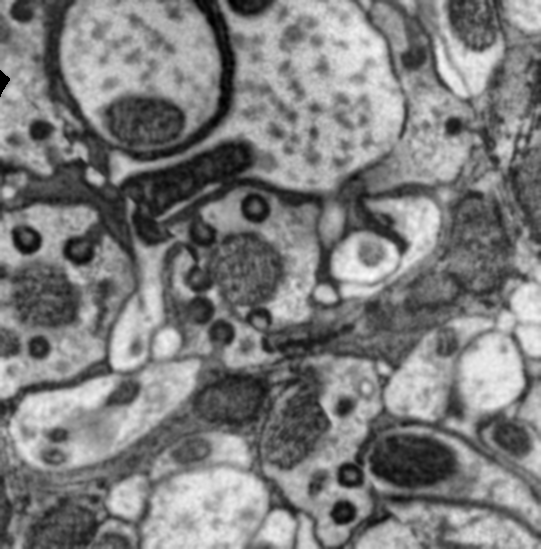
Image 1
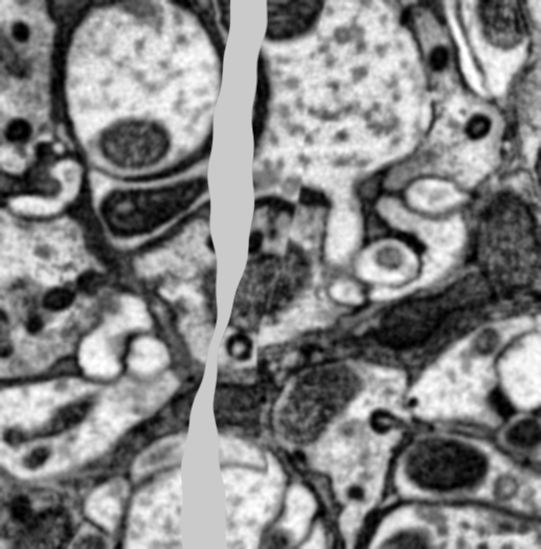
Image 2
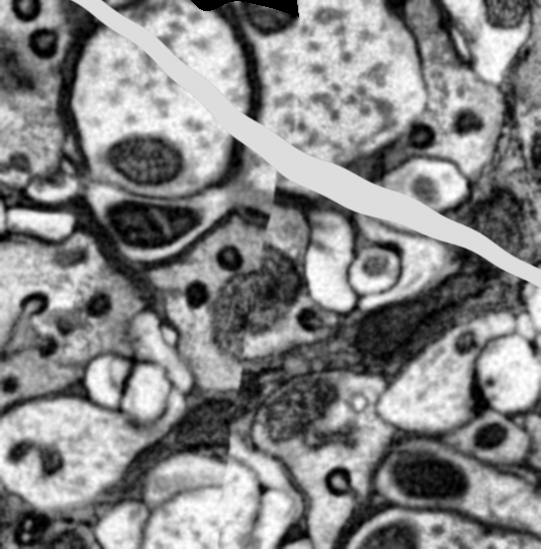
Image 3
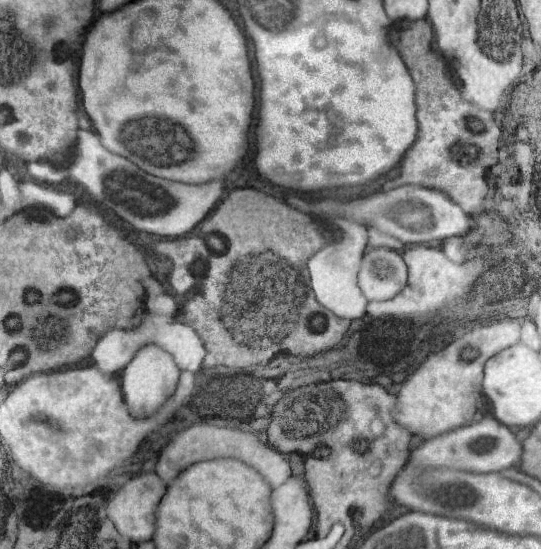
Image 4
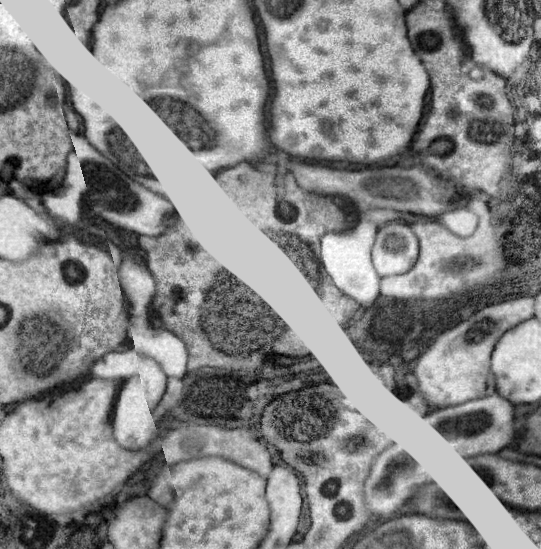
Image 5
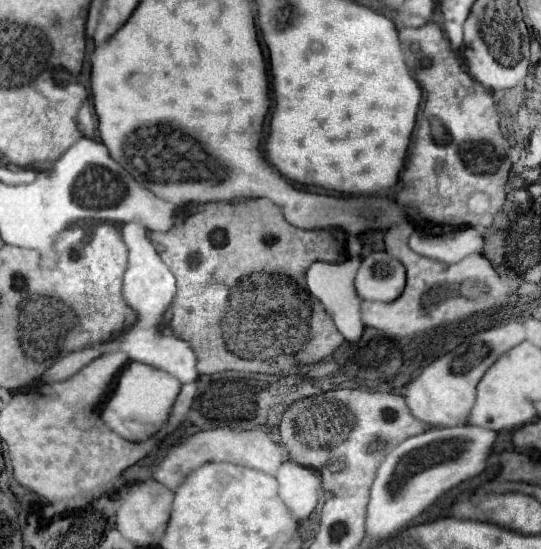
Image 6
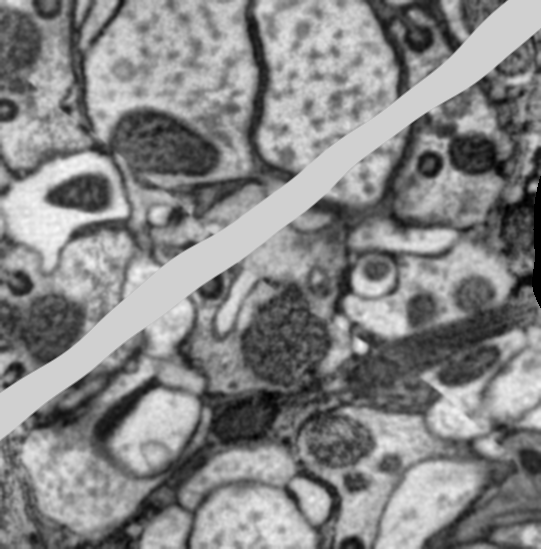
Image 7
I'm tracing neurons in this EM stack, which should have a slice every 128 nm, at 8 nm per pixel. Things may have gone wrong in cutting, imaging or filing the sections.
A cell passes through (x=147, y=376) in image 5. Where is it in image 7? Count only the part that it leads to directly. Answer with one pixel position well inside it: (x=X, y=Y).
(x=148, y=440)

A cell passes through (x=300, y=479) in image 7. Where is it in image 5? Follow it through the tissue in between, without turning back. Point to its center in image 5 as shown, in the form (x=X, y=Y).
(x=283, y=493)

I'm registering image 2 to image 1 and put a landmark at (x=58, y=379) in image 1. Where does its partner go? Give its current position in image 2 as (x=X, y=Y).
(x=27, y=378)

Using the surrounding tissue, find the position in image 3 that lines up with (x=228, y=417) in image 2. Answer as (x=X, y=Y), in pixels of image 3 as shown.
(x=208, y=437)

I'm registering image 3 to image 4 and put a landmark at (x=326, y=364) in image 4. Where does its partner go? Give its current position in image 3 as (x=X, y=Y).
(x=320, y=361)

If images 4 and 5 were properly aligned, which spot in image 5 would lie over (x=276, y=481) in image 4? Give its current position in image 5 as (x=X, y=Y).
(x=263, y=478)

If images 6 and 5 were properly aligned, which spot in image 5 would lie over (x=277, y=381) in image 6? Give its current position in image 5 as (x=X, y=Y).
(x=261, y=381)

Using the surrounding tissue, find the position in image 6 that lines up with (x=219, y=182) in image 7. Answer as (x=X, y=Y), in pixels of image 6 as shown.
(x=237, y=201)

